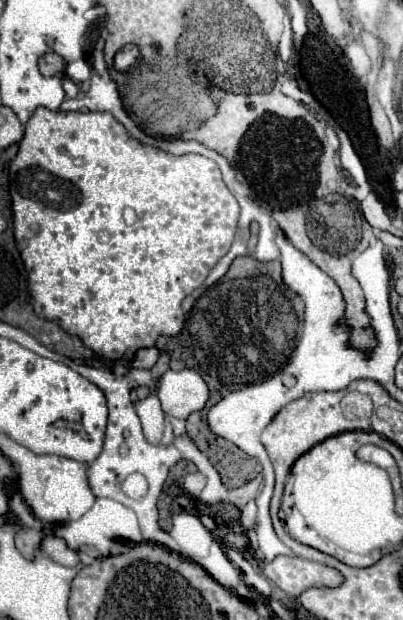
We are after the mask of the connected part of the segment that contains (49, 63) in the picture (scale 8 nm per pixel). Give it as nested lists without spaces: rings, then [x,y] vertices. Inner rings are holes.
[[[50,51],[50,53],[46,53],[46,55],[42,55],[40,57],[40,73],[42,75],[46,75],[46,77],[54,77],[54,75],[64,75],[64,67],[66,67],[66,63],[64,63],[64,59],[60,57],[60,55],[56,55],[54,51]]]

